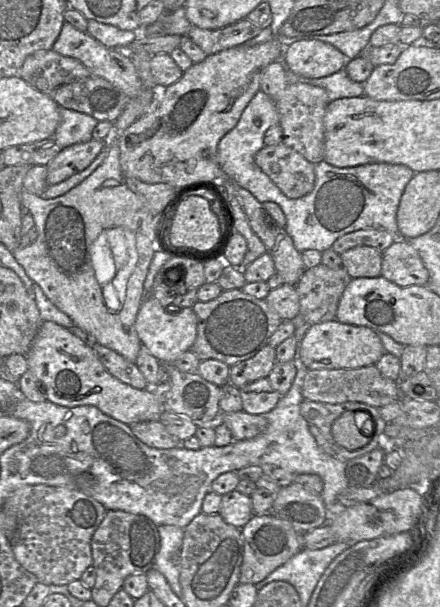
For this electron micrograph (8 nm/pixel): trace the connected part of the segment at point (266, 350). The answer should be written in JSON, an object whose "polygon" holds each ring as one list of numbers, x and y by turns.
{"polygon":[[267,344,253,357,230,366,229,383,241,388,261,378,268,378,276,363,276,348]]}

